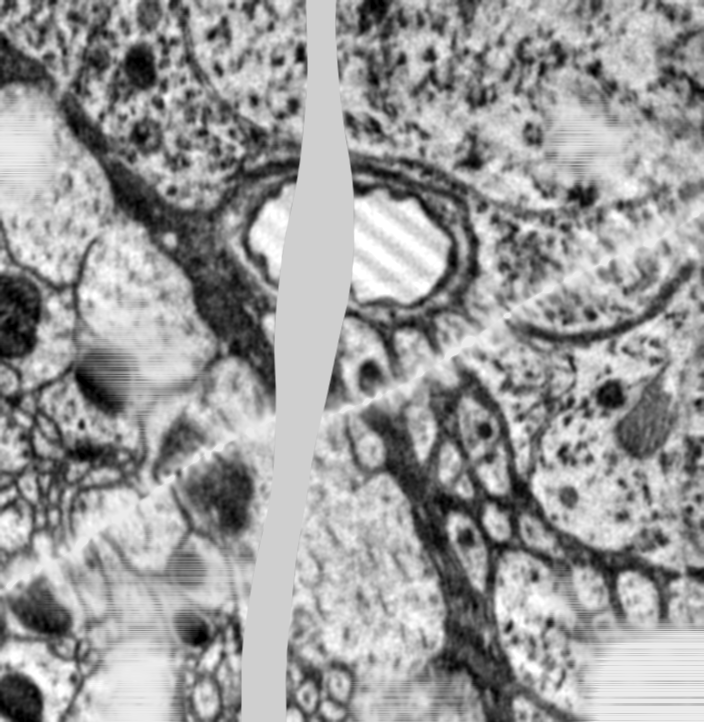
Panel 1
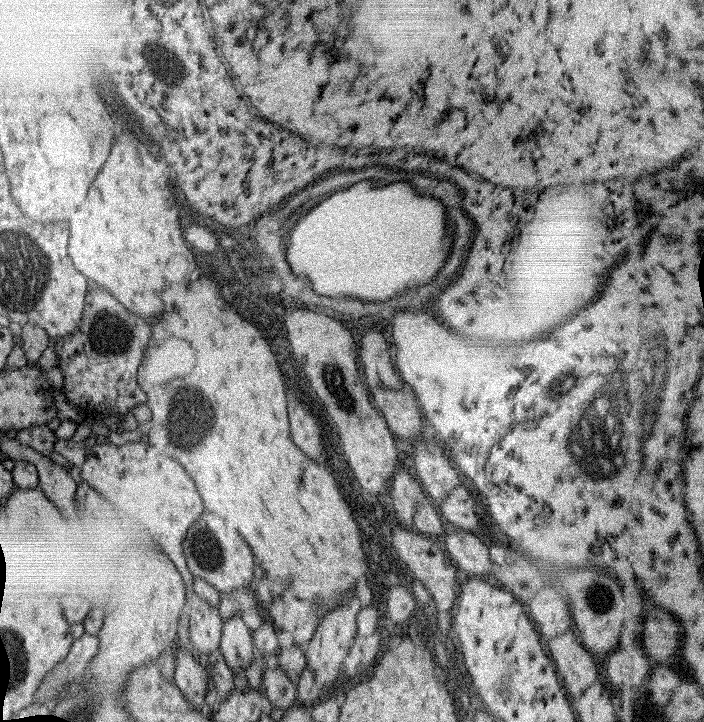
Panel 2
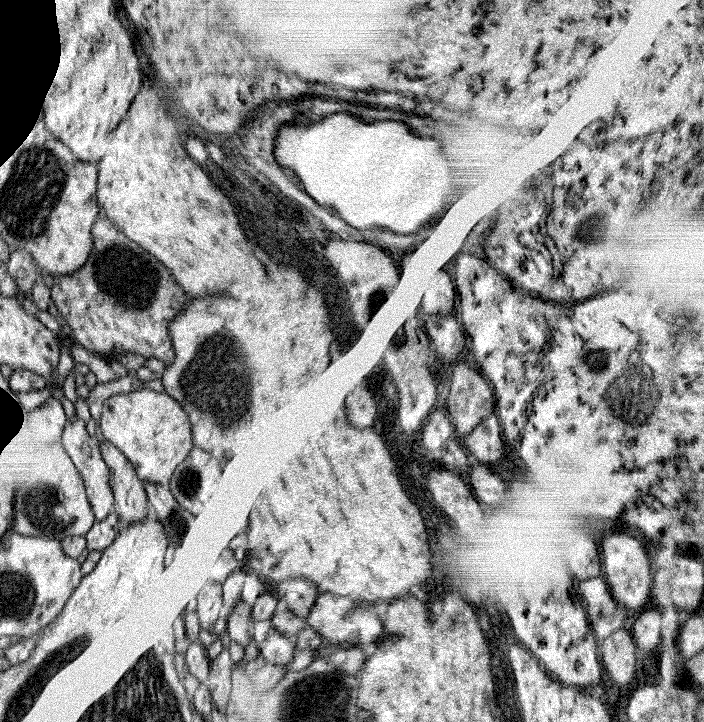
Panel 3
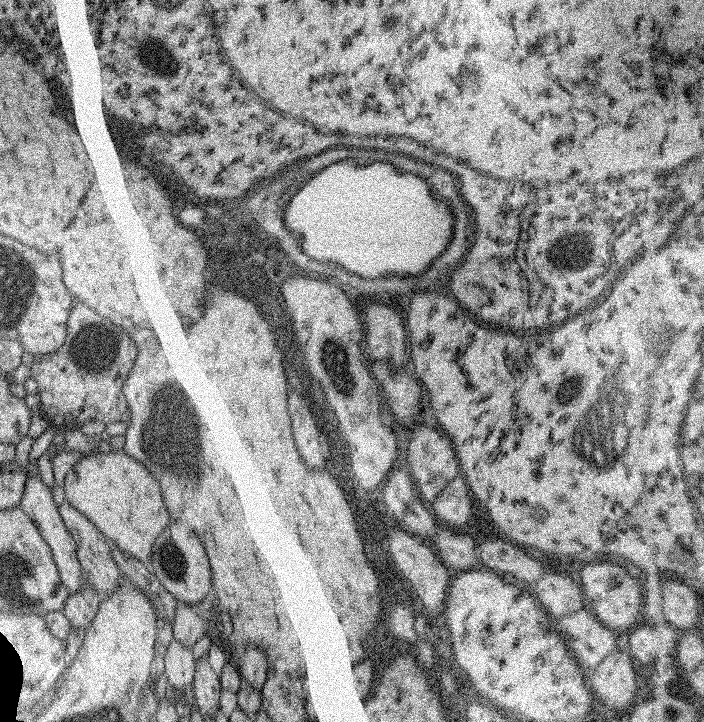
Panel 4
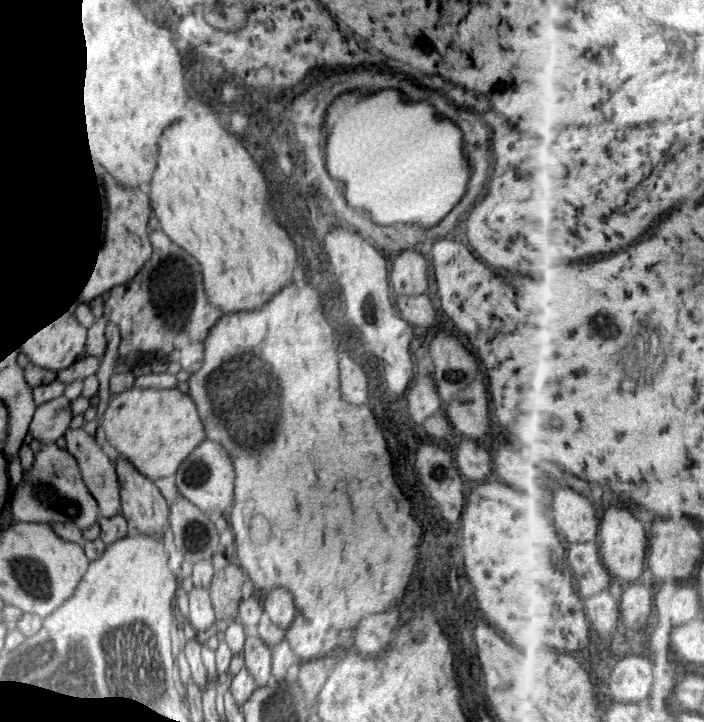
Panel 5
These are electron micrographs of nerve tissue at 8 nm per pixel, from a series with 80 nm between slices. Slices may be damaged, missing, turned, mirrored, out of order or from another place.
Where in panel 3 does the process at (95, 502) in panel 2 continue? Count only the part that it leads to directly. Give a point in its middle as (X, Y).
(130, 499)

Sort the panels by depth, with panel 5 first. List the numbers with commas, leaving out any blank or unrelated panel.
5, 1, 3, 4, 2

